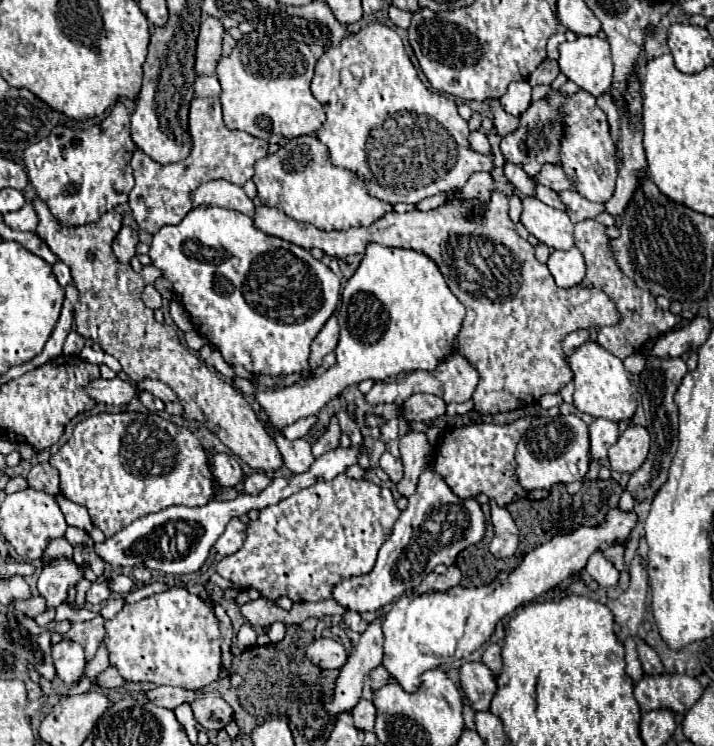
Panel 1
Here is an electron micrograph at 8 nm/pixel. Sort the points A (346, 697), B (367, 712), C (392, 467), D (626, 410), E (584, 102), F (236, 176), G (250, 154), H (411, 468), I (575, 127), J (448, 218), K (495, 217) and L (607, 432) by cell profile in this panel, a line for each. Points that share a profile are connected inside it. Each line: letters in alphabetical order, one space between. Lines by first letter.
A
B
C
D
E I
F G
H
J K
L

